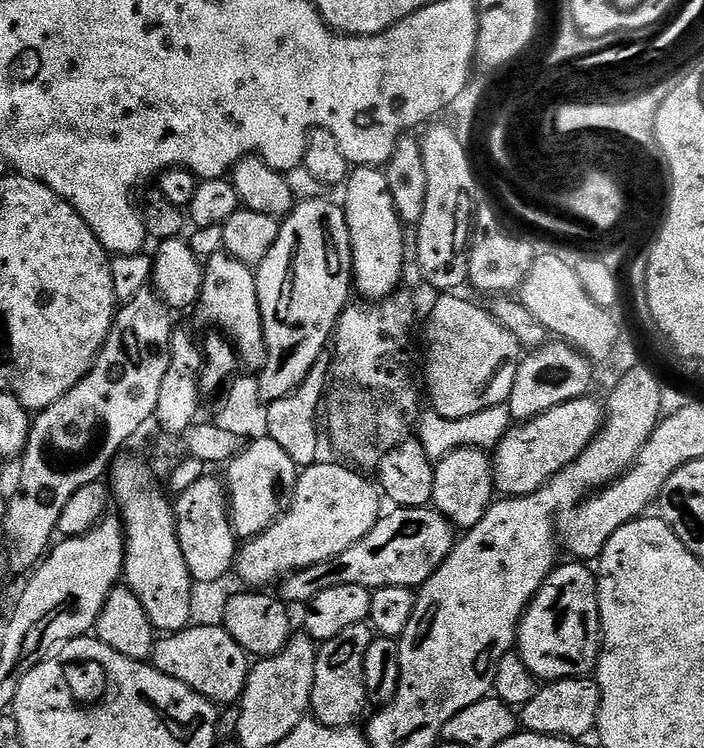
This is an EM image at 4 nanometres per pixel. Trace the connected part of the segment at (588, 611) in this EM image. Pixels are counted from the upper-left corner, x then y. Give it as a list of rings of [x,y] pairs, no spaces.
[[[561,563],[553,568],[538,594],[529,602],[520,620],[515,647],[537,680],[584,678],[595,669],[600,658],[600,611],[598,610],[597,573],[587,563]]]

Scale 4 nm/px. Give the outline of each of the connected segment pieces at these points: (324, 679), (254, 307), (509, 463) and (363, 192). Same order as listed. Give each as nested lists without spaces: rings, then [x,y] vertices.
[[[362,623],[358,626],[349,626],[347,630],[342,630],[342,634],[323,641],[317,647],[310,712],[320,724],[331,728],[351,728],[357,723],[356,719],[363,714],[364,708],[369,707],[364,667],[366,650],[370,650],[373,638],[373,629],[367,623]]]
[[[221,251],[214,254],[208,261],[204,270],[204,281],[198,301],[200,316],[217,324],[217,329],[223,330],[236,346],[239,359],[244,360],[253,370],[264,367],[266,362],[266,334],[258,302],[256,289],[256,273],[249,265],[238,262],[229,252]]]
[[[591,395],[579,396],[576,400],[562,402],[562,406],[554,406],[554,410],[546,410],[546,414],[538,414],[533,420],[525,420],[519,426],[509,428],[502,438],[502,442],[497,444],[491,453],[492,461],[492,483],[495,491],[501,497],[511,498],[514,496],[529,496],[534,494],[554,474],[558,474],[570,462],[590,446],[590,442],[599,434],[601,426],[604,424],[604,408],[596,400],[592,400]]]
[[[353,167],[343,185],[343,192],[342,207],[346,214],[346,226],[350,230],[352,243],[352,279],[355,291],[361,292],[364,295],[361,297],[368,302],[383,300],[401,287],[400,279],[404,276],[404,232],[406,232],[405,225],[401,224],[398,218],[398,212],[394,210],[394,198],[390,194],[390,185],[386,183],[383,167]]]

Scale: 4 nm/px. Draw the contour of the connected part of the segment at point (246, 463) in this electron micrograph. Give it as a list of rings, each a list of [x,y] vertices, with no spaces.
[[[262,438],[249,443],[226,465],[228,521],[241,541],[262,534],[284,512],[292,499],[298,467],[278,443]]]

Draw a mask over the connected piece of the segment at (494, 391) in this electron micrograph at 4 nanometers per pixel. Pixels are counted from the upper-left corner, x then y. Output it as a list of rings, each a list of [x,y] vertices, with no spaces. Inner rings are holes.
[[[440,294],[435,297],[436,305],[428,312],[428,329],[424,332],[424,384],[428,387],[428,396],[432,399],[431,411],[442,414],[442,418],[470,418],[470,414],[478,414],[478,410],[486,410],[490,406],[498,406],[507,401],[510,390],[514,386],[514,378],[518,374],[518,366],[522,359],[520,343],[492,316],[487,307],[479,308],[468,300],[463,300],[460,294]]]

